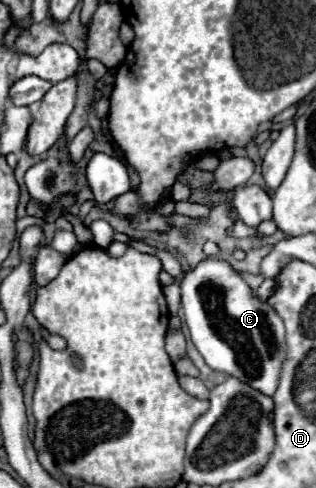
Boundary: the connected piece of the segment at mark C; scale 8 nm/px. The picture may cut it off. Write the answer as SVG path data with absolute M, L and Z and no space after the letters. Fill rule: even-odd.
M205 258L187 270L181 280L181 306L189 336L211 370L233 376L265 396L277 392L287 358L285 324L275 308L261 300L227 260Z

